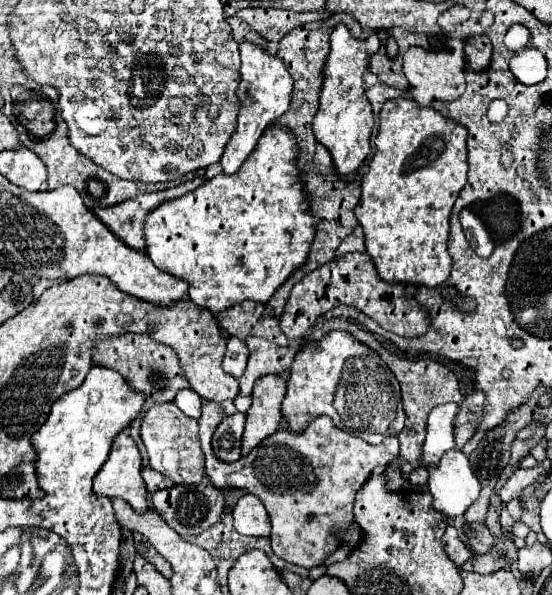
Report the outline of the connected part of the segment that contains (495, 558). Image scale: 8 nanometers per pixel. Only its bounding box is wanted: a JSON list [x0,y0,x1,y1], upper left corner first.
[461,538,517,574]

